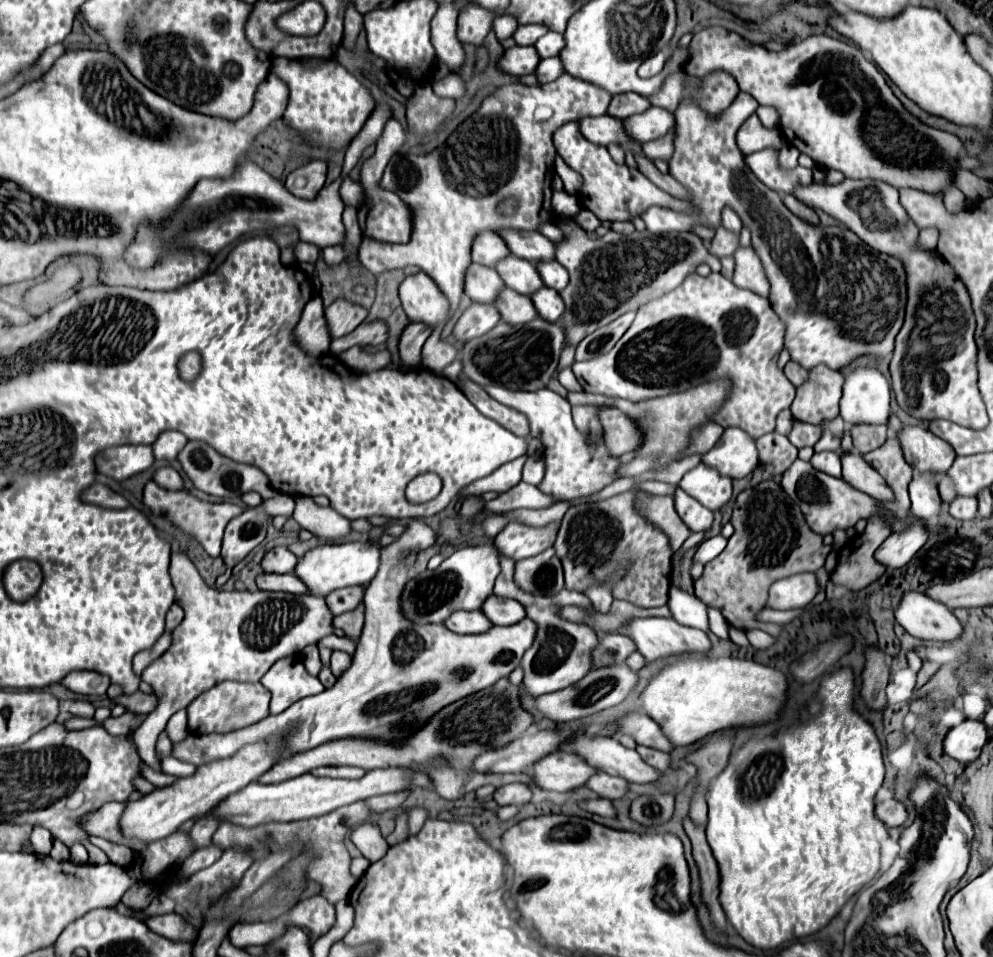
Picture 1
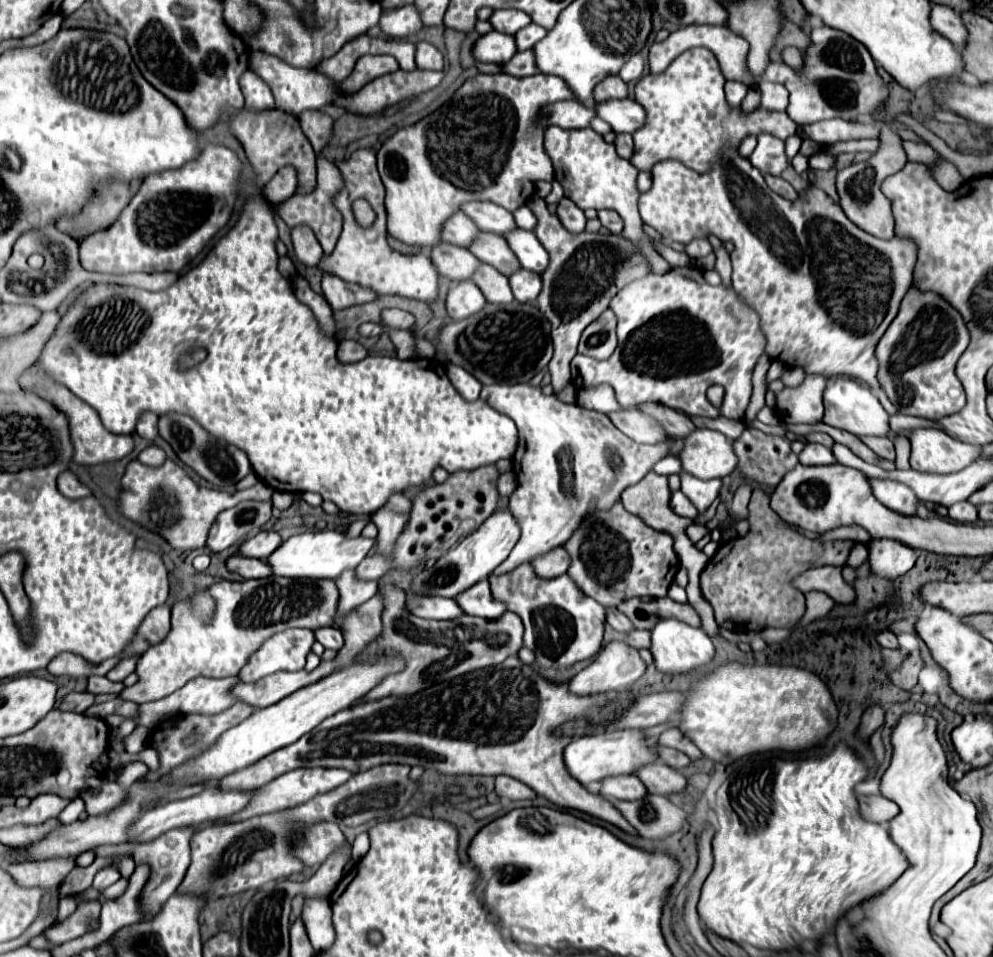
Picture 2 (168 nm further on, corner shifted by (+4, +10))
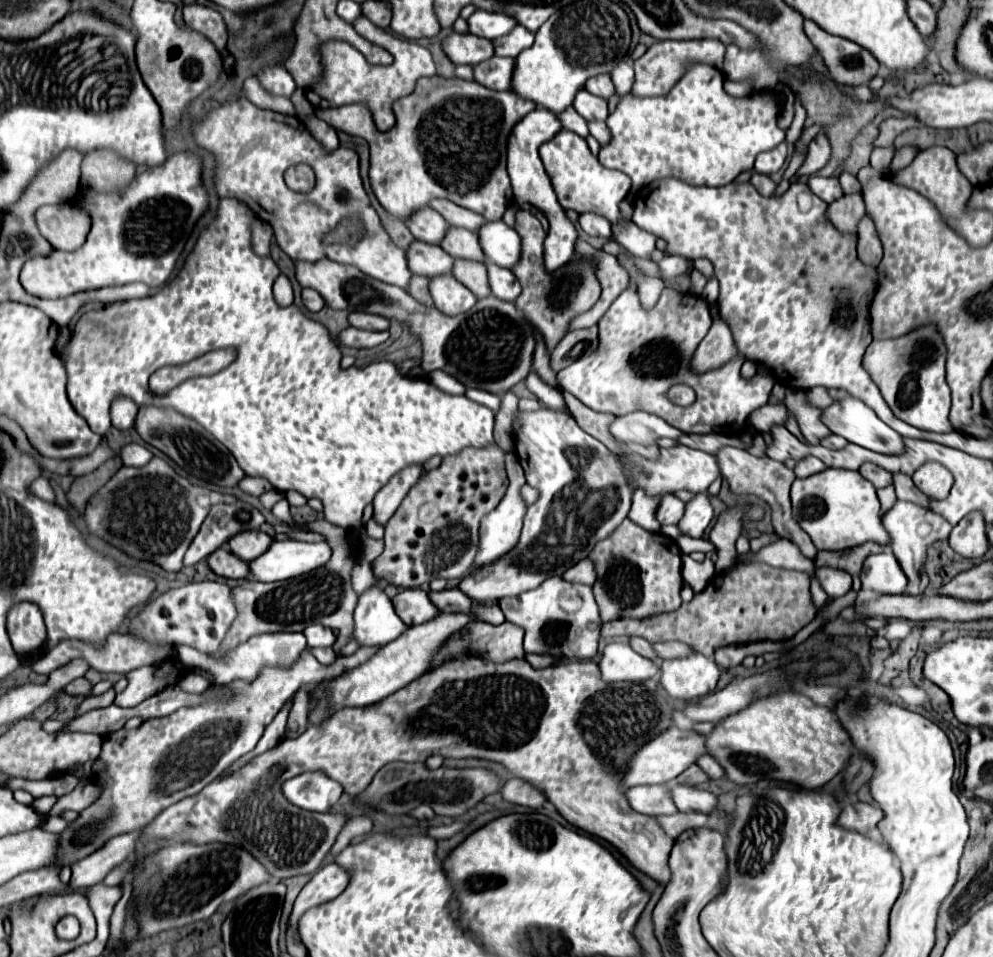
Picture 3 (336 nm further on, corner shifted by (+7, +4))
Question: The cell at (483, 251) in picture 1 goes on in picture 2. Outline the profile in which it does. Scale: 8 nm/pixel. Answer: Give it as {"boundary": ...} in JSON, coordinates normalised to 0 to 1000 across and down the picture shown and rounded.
{"boundary":[[[459,222],[445,240],[445,251],[451,255],[459,255],[465,259],[471,259],[479,247],[483,245],[483,238],[475,232],[475,228],[471,228],[467,222]]]}

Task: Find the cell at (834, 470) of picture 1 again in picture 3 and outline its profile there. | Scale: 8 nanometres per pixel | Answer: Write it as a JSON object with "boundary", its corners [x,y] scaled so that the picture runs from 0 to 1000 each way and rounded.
{"boundary":[[[813,476],[813,479],[809,479],[809,481],[803,483],[803,487],[801,487],[801,497],[803,497],[803,499],[813,499],[813,497],[819,497],[819,495],[831,491],[831,489],[833,489],[833,487],[827,485],[825,479]]]}

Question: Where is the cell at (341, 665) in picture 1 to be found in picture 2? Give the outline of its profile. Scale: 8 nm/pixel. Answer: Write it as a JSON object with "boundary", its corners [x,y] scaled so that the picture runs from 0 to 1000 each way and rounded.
{"boundary":[[[322,656],[322,658],[318,658],[316,660],[318,662],[318,669],[326,675],[326,677],[332,677],[332,679],[342,679],[344,675],[346,675],[346,665],[344,665],[344,660],[342,660],[342,656]]]}

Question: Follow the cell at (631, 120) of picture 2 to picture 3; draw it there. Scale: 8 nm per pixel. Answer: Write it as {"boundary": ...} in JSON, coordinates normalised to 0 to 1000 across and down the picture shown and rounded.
{"boundary":[[[589,94],[581,96],[577,104],[577,113],[589,123],[589,125],[609,125],[611,123],[611,104],[601,102]]]}

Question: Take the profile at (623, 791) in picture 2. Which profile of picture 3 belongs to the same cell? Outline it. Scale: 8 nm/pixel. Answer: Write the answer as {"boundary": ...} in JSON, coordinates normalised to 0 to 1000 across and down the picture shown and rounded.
{"boundary":[[[658,819],[658,821],[637,821],[631,825],[633,840],[637,846],[654,853],[678,851],[684,848],[678,840],[678,832],[674,832],[674,819]]]}

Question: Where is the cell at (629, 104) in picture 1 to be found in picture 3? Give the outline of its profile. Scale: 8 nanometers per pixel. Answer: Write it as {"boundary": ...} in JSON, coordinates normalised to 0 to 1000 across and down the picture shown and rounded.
{"boundary":[[[613,77],[597,79],[597,84],[591,84],[589,94],[593,94],[593,96],[599,98],[599,100],[605,100],[605,102],[609,102],[609,104],[619,98],[619,92],[617,92],[617,86],[615,86],[615,79],[613,79]]]}

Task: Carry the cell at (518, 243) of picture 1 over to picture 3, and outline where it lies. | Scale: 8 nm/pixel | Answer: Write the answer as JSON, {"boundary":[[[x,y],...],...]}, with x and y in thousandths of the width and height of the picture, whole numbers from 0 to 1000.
{"boundary":[[[440,207],[440,209],[434,209],[432,215],[436,215],[436,219],[440,219],[444,226],[448,226],[448,230],[452,230],[454,236],[464,236],[464,238],[470,238],[474,242],[480,242],[488,234],[486,226],[480,226],[478,222],[464,217],[452,209]]]}

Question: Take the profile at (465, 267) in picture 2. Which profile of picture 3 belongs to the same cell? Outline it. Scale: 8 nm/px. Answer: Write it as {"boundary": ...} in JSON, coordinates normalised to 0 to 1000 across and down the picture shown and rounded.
{"boundary":[[[416,251],[410,263],[410,278],[416,286],[438,290],[444,286],[452,286],[456,278],[456,270],[444,259],[436,255],[424,255],[424,251]]]}

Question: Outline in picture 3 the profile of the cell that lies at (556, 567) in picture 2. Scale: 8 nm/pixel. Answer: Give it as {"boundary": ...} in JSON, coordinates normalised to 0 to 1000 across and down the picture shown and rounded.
{"boundary":[[[589,583],[589,585],[581,587],[577,594],[573,594],[573,598],[569,598],[567,604],[573,608],[585,608],[585,610],[597,612],[601,606],[601,598],[597,594],[597,587],[593,583]]]}

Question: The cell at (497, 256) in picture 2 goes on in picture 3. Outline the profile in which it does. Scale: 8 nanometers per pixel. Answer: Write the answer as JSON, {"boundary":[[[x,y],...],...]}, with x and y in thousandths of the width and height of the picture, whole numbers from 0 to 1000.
{"boundary":[[[454,236],[452,247],[448,247],[448,251],[444,251],[444,259],[448,263],[452,263],[456,270],[486,274],[486,261],[482,257],[482,249],[478,242]]]}

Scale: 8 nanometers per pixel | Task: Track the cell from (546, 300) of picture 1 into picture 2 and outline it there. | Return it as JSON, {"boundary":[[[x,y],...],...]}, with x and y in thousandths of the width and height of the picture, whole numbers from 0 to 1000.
{"boundary":[[[526,280],[514,288],[514,299],[516,299],[516,305],[522,316],[538,318],[546,303],[546,290],[544,290],[544,286]]]}

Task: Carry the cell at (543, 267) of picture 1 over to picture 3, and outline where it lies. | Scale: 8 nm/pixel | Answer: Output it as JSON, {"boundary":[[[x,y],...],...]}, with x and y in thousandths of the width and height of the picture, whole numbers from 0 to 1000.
{"boundary":[[[507,230],[490,232],[480,245],[484,259],[488,259],[488,276],[515,280],[525,268],[525,249]]]}

